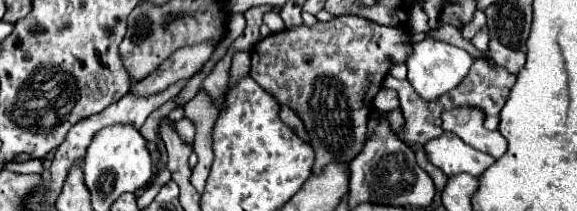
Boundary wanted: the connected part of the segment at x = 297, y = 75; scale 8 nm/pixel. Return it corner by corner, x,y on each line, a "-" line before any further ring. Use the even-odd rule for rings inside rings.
335,17
327,23
315,23
313,27
291,27
279,33
271,33
261,39
251,51
251,77
259,87
269,91
279,105
291,107
311,137
311,147
315,149
313,171
319,173
331,161
351,161
361,153
367,139
367,117
373,105
373,97
383,85
383,79
391,65
405,63
411,53
409,35
403,29
385,27
363,17

